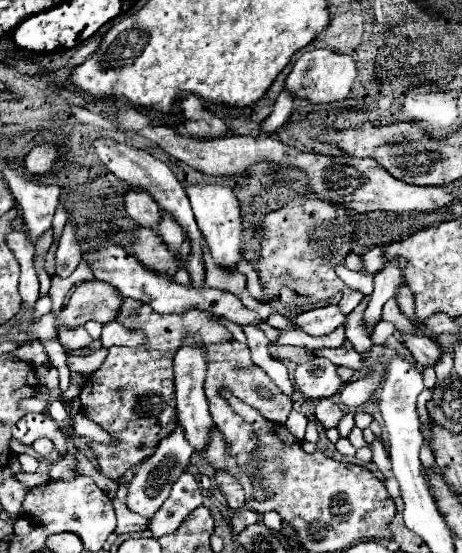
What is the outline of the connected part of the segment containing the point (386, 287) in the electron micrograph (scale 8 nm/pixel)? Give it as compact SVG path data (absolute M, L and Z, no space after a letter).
M397 257L397 259L391 259L383 265L383 269L379 269L375 275L373 275L373 283L375 283L375 291L371 293L371 301L365 309L365 315L363 315L363 321L367 325L367 331L371 333L373 325L381 319L381 309L383 305L395 295L397 287L403 285L403 271L407 269L407 259L403 257Z

